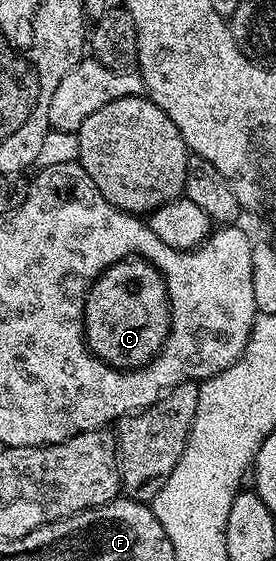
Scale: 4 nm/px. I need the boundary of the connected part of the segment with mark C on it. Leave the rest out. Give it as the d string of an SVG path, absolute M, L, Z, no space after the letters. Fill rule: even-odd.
M138 257L122 259L109 265L109 269L95 278L83 306L83 337L87 340L88 349L102 363L120 369L145 367L159 354L170 332L171 303L167 300L167 286L163 275L152 263Z

